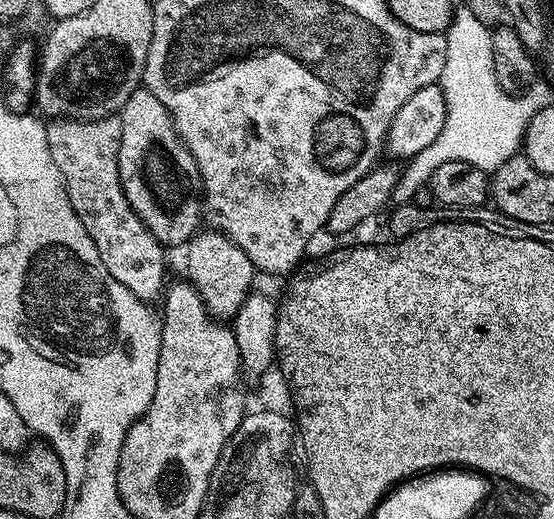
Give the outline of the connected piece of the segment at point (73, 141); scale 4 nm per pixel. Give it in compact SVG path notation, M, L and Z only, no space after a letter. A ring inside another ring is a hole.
M118 115L100 120L54 121L47 127L47 141L49 154L53 154L57 170L61 170L73 214L81 218L81 226L85 226L89 238L93 238L93 246L97 246L97 254L101 254L105 270L109 270L109 274L124 284L137 299L158 301L165 288L165 248L157 242L157 238L153 238L153 234L149 234L123 193L119 177L121 122Z

